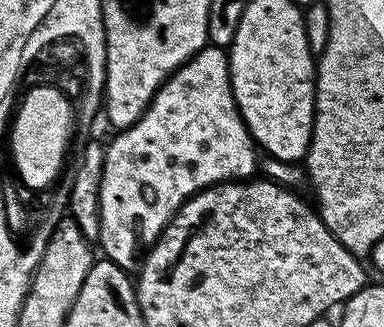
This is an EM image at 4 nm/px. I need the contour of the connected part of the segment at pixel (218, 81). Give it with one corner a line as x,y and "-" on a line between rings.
207,44
179,66
154,93
141,118
121,131
122,146
114,146
111,150
109,147
105,151
96,219
102,225
103,244
111,246
114,252
137,255
140,244
132,242
138,242
134,238
138,220
140,228
146,224
144,228
157,239
187,198
218,184
218,176
210,174
212,153
209,150
174,150
174,158
166,158
164,154
154,158
132,158
132,150
150,150
148,146
166,142
166,138
182,138
182,128
246,128
238,105
234,103
234,90
230,87
230,59
223,47

